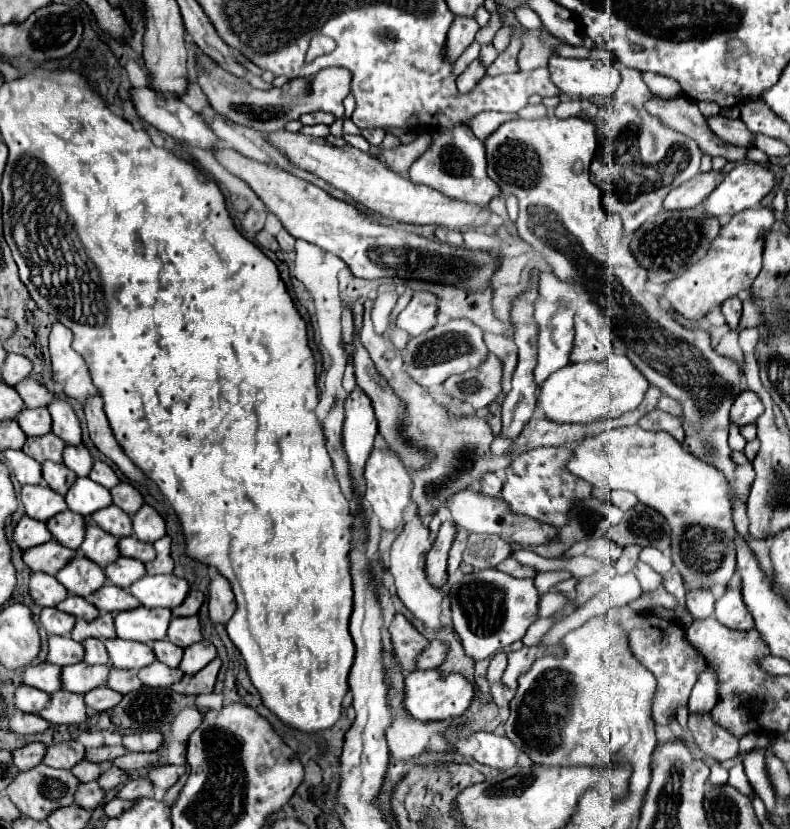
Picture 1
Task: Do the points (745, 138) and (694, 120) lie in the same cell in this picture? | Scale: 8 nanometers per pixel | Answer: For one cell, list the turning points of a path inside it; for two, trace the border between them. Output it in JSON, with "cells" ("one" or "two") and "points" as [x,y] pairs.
{"cells":"two","points":[[708,119],[709,128],[723,142],[748,149]]}

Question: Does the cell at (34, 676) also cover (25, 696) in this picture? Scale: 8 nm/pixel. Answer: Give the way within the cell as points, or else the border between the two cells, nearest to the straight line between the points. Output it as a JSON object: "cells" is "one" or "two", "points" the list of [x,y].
{"cells":"two","points":[[23,685],[38,688],[39,690],[43,690],[43,692],[47,692],[47,694],[51,695]]}

